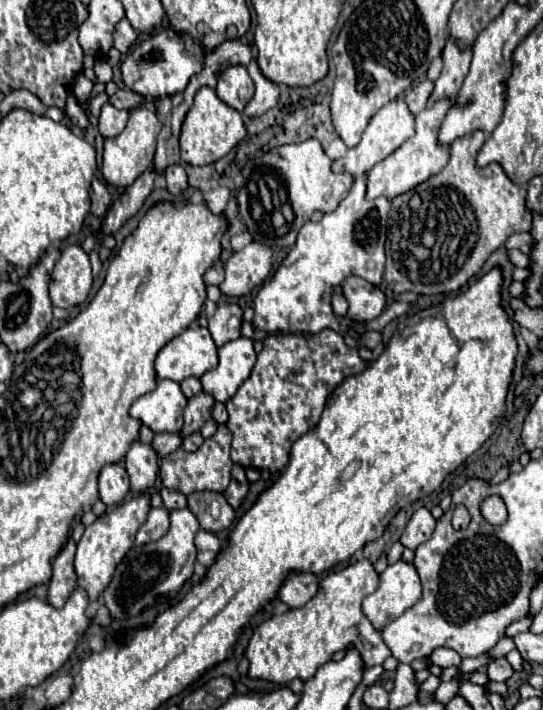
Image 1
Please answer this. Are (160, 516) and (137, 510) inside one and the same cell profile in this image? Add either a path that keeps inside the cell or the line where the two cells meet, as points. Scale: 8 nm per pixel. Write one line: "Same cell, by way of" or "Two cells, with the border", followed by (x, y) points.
Two cells, with the border (135, 544), (137, 532), (140, 530), (140, 527), (142, 527), (142, 525), (144, 525), (144, 523), (146, 522), (147, 516), (149, 515), (151, 508)

